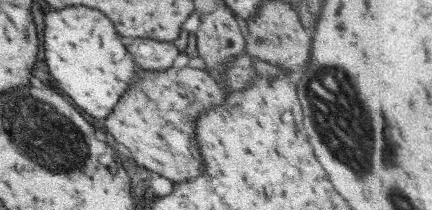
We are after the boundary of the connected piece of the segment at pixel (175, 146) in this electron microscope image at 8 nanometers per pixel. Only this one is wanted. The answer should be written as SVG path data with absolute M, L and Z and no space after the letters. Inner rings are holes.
M175 67L167 68L162 72L150 72L150 70L136 70L136 82L128 86L126 94L116 102L114 112L110 112L104 118L104 128L106 132L120 142L128 152L130 158L134 160L134 156L140 156L144 160L134 160L138 166L144 166L146 170L152 170L158 176L164 176L168 180L190 180L198 174L200 168L200 160L198 160L198 152L194 148L192 136L194 136L194 120L196 116L223 101L224 90L218 85L218 82L208 74L208 72L190 67L176 69ZM156 166L164 168L166 172L156 172Z

